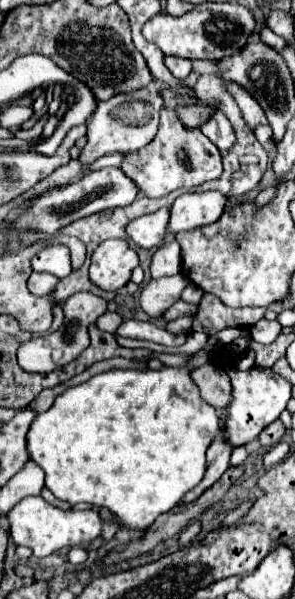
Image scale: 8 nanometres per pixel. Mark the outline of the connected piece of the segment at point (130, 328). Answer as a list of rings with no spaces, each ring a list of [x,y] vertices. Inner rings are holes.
[[[124,320],[118,330],[120,336],[128,336],[128,338],[138,338],[138,340],[150,340],[156,344],[164,344],[164,346],[182,346],[186,342],[186,336],[174,336],[168,330],[162,330],[150,322],[140,322],[140,320]]]

